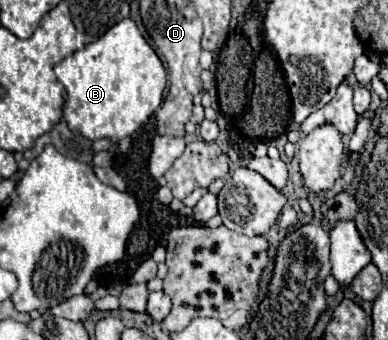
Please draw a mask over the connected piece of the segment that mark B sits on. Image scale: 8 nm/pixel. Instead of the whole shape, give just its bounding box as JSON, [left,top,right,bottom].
[54,18,166,140]

